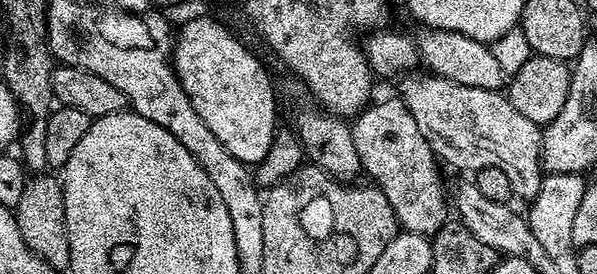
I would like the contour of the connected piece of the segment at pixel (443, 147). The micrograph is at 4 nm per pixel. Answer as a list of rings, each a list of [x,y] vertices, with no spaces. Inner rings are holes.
[[[413,76],[400,79],[399,97],[415,116],[419,130],[442,163],[450,162],[455,169],[470,172],[500,168],[510,178],[511,188],[518,199],[534,198],[543,177],[542,127],[522,116],[501,90],[467,88],[467,84],[440,76],[409,77]]]

